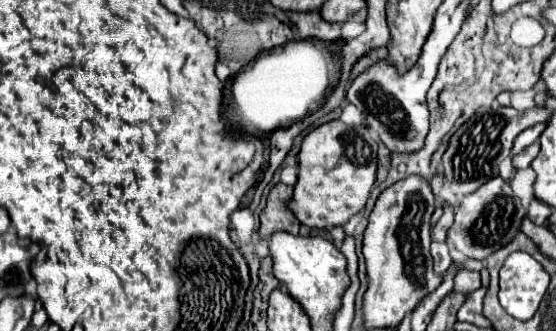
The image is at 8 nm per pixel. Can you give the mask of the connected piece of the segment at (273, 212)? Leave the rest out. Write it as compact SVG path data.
M282 182L274 184L266 208L260 214L260 236L270 238L278 230L286 230L290 234L298 234L300 222L292 216L292 212L286 208L286 202L292 198L292 186L286 186Z

